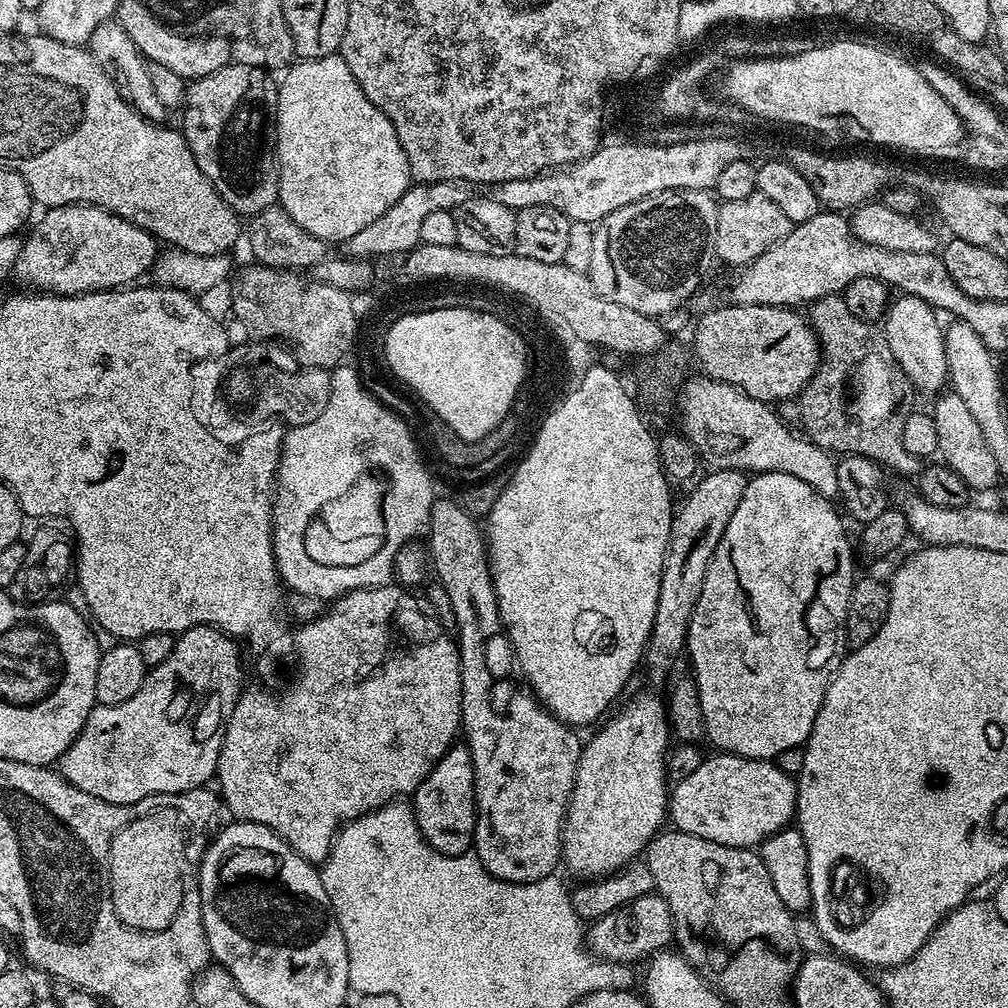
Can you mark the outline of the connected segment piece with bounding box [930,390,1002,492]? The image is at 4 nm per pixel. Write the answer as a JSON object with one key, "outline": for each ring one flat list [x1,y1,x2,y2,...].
{"outline":[[945,391,940,398,941,400,930,408,932,421,938,430,939,459,947,464,950,470,954,470,954,474,958,474,958,478,962,478,962,482,966,482,969,489,976,491,977,488,980,492,986,491,987,488,995,489,1002,480,998,462,994,462,994,454,990,454,990,446,986,446,986,437,983,436,974,414,970,414,966,402,962,402,956,392]]}

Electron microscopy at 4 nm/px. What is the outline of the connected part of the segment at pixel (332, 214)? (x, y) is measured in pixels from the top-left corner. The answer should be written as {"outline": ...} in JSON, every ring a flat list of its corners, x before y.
{"outline":[[343,56,300,60,285,72,288,73,284,81,279,81,276,93,276,153,280,163,278,204,302,230,325,242,346,242,354,238,358,230,382,218,382,214,386,214,413,183,402,142,398,142,390,118,366,98]]}

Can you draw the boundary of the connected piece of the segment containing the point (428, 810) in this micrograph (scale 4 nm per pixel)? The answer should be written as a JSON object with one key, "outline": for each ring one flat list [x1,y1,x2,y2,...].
{"outline":[[453,743,417,786,410,803,418,830,430,847,447,856,465,855,473,847,476,835,476,779,468,747]]}

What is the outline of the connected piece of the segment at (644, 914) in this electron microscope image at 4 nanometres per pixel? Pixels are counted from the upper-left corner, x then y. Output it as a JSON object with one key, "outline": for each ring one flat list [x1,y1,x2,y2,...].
{"outline":[[658,894,638,897,595,921,587,929,586,944,593,956,615,965,635,965,635,960,647,961,657,952,667,949,674,940,670,906]]}

